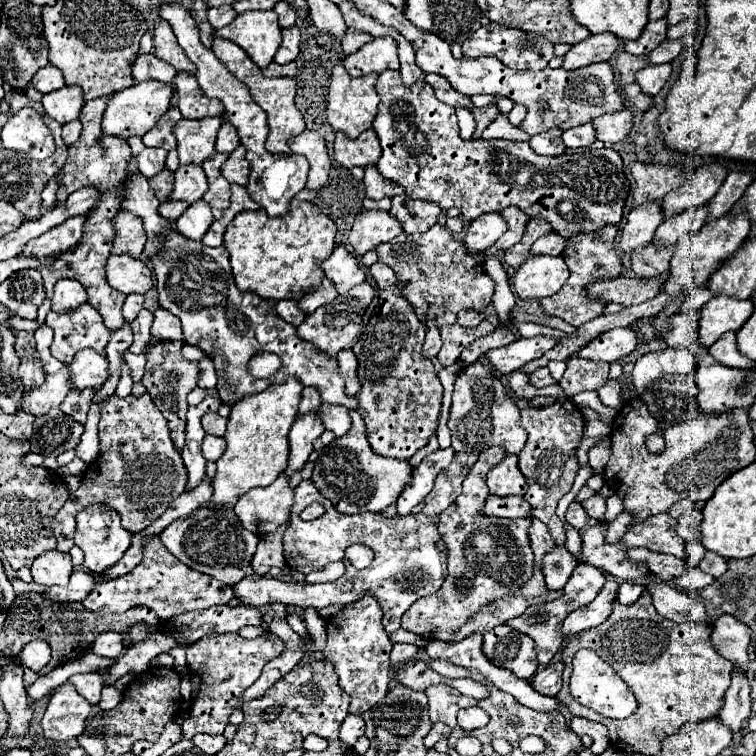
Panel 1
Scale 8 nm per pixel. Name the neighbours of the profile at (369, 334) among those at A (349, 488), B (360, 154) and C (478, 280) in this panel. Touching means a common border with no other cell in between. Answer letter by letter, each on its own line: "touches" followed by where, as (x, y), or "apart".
A: touches (371, 445)
B: apart
C: touches (403, 293)

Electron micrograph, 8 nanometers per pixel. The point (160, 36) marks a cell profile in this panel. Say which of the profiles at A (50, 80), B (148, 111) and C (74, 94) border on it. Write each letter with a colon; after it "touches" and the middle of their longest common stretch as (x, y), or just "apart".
A: apart
B: apart
C: apart

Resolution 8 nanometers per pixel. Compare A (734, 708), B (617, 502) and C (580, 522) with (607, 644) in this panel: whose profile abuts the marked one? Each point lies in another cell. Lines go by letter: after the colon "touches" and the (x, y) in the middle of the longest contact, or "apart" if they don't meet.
A: touches (725, 691)
B: apart
C: apart

